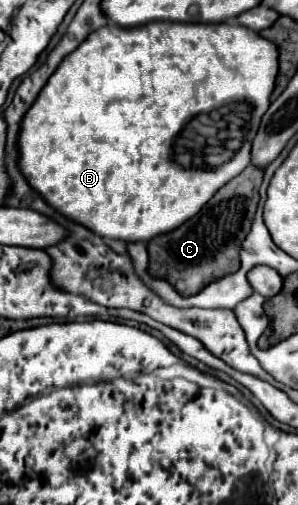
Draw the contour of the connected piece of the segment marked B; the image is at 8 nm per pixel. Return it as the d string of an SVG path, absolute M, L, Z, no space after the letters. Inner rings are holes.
M151 22L139 28L119 28L119 26L103 26L95 30L71 56L65 56L47 84L41 88L39 96L31 104L29 112L25 112L19 134L17 134L17 166L29 186L37 190L43 200L55 208L65 218L87 226L91 232L99 232L99 236L123 242L149 242L151 238L175 230L183 220L189 220L199 212L211 196L227 184L227 180L235 178L243 168L249 166L251 140L259 128L261 116L269 108L269 98L275 88L275 76L279 72L277 64L277 46L257 32L233 24L181 24L181 22Z

